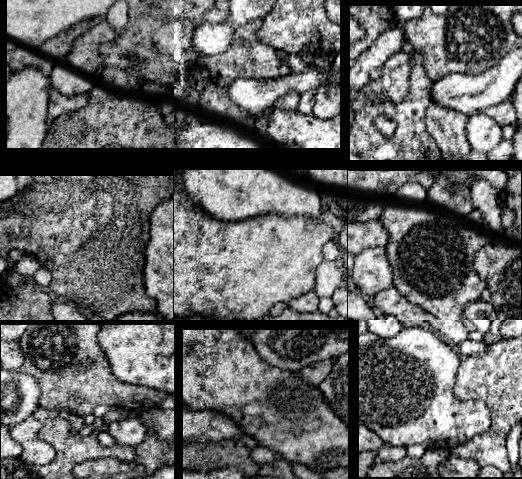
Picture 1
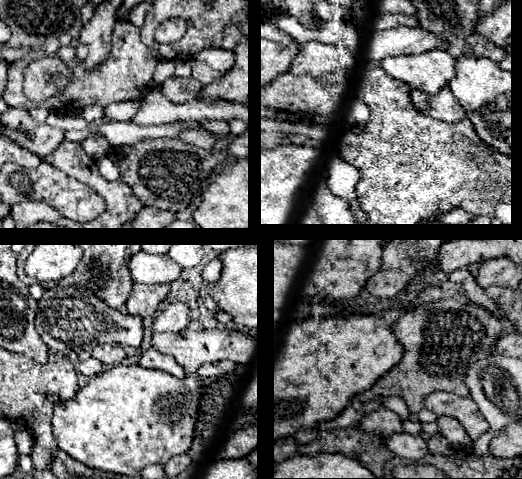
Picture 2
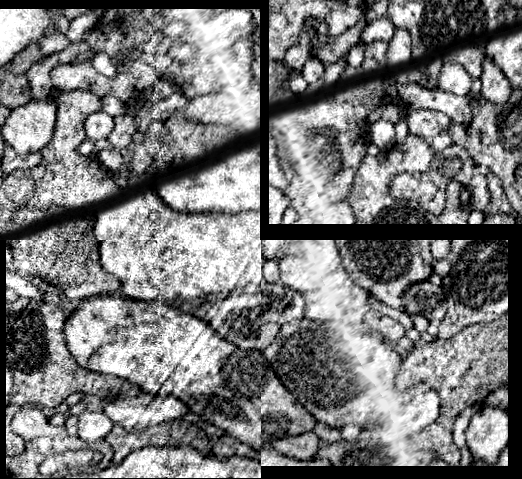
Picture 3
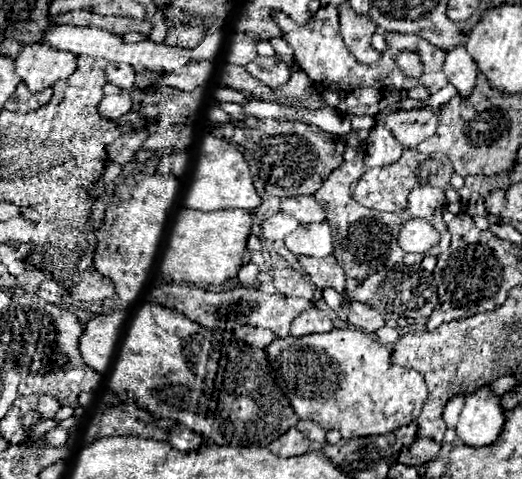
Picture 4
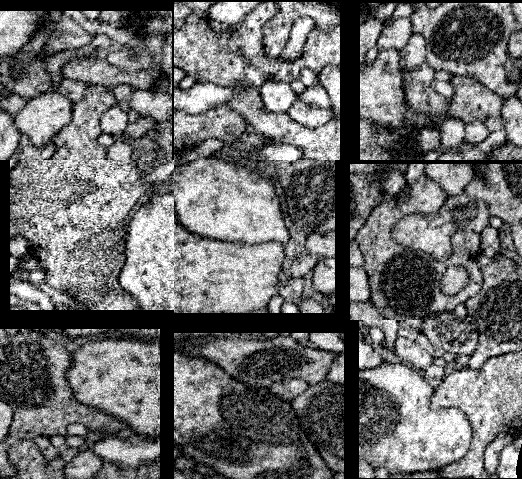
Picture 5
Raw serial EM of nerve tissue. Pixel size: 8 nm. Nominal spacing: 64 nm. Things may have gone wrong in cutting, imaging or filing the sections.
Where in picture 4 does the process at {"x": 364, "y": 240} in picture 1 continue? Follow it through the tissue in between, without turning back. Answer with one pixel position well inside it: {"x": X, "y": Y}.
{"x": 306, "y": 210}

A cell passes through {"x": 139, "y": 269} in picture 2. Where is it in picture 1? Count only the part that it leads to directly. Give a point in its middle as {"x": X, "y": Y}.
{"x": 371, "y": 274}

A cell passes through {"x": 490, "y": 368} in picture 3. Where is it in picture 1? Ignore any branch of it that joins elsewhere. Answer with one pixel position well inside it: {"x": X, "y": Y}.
{"x": 517, "y": 378}

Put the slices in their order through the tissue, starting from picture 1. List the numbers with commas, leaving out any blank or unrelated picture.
1, 3, 5, 4, 2

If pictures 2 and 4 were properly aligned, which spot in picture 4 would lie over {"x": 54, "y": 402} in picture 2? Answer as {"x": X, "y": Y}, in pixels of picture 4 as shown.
{"x": 423, "y": 368}

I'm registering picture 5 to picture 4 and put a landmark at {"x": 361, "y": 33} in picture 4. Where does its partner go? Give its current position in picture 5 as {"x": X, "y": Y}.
{"x": 417, "y": 75}

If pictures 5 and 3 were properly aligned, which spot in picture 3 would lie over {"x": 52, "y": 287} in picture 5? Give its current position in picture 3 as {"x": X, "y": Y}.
{"x": 28, "y": 268}

